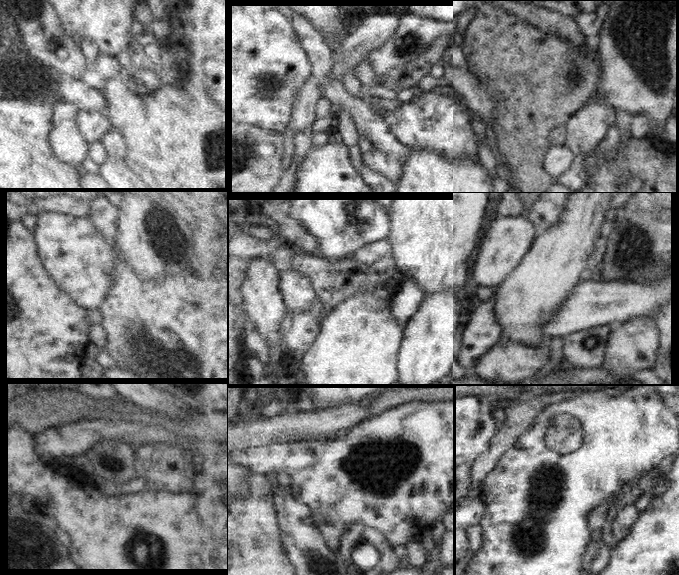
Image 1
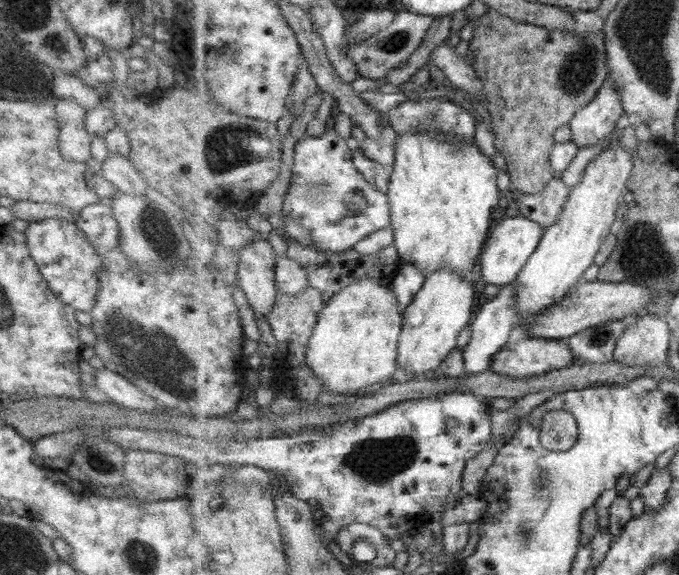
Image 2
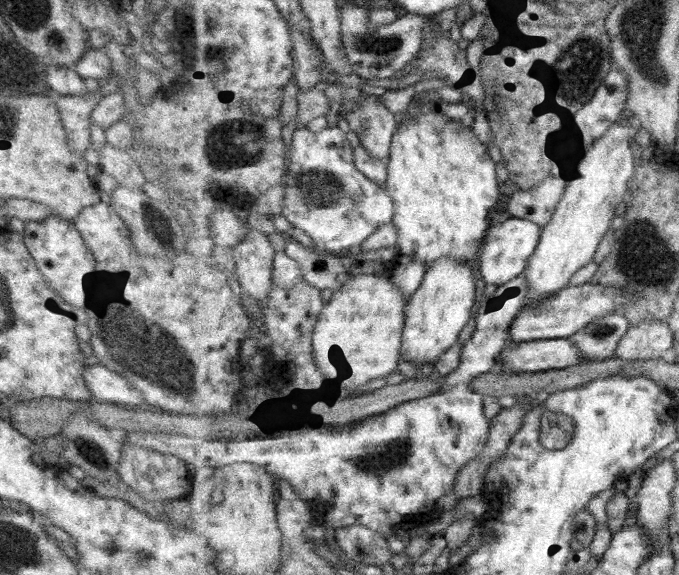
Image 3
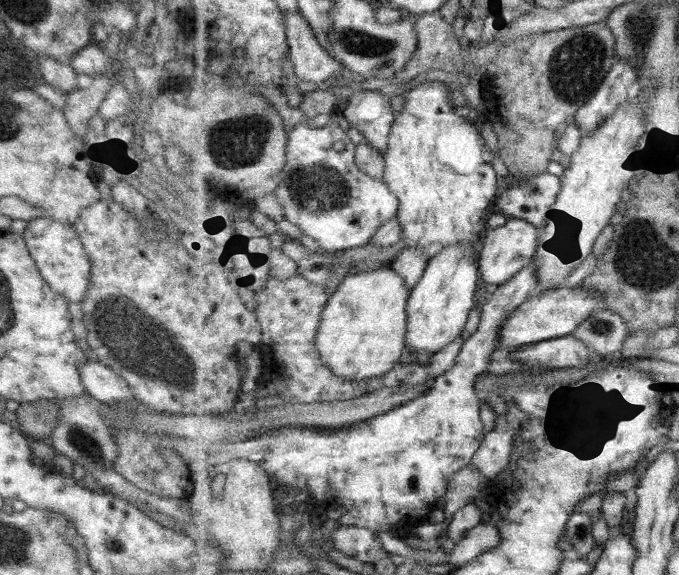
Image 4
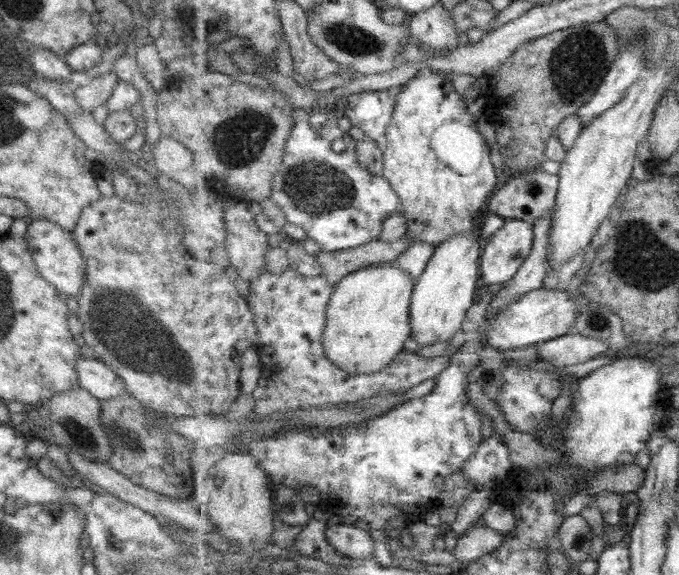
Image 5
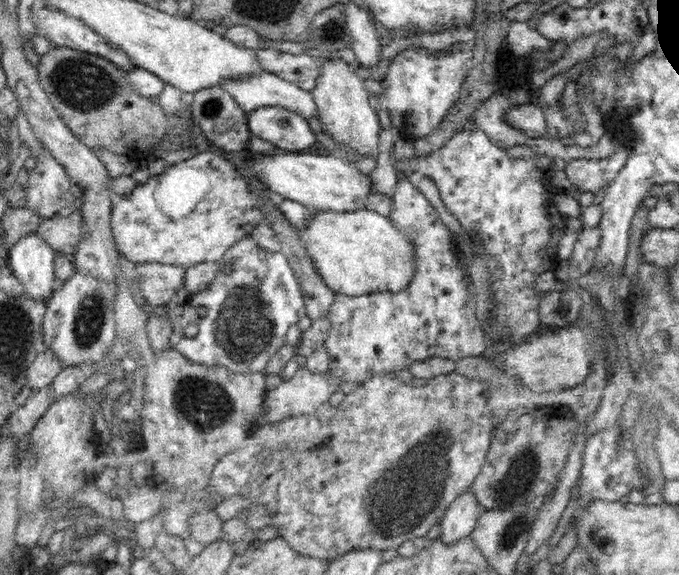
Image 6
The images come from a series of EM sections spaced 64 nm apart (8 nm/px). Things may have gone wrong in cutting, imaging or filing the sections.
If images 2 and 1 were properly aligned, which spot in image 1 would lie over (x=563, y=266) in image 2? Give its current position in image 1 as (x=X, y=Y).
(x=555, y=267)

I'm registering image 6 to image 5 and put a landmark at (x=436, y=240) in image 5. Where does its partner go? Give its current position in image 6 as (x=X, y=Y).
(x=279, y=199)

